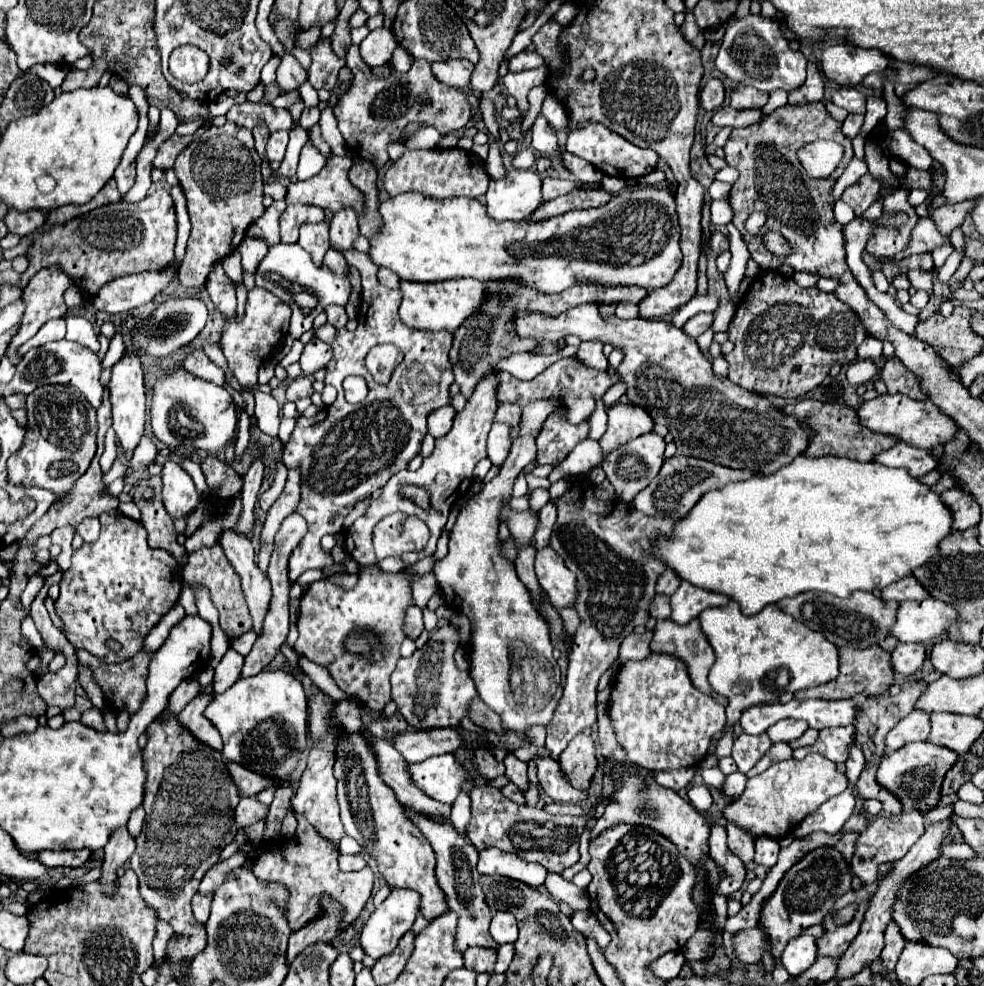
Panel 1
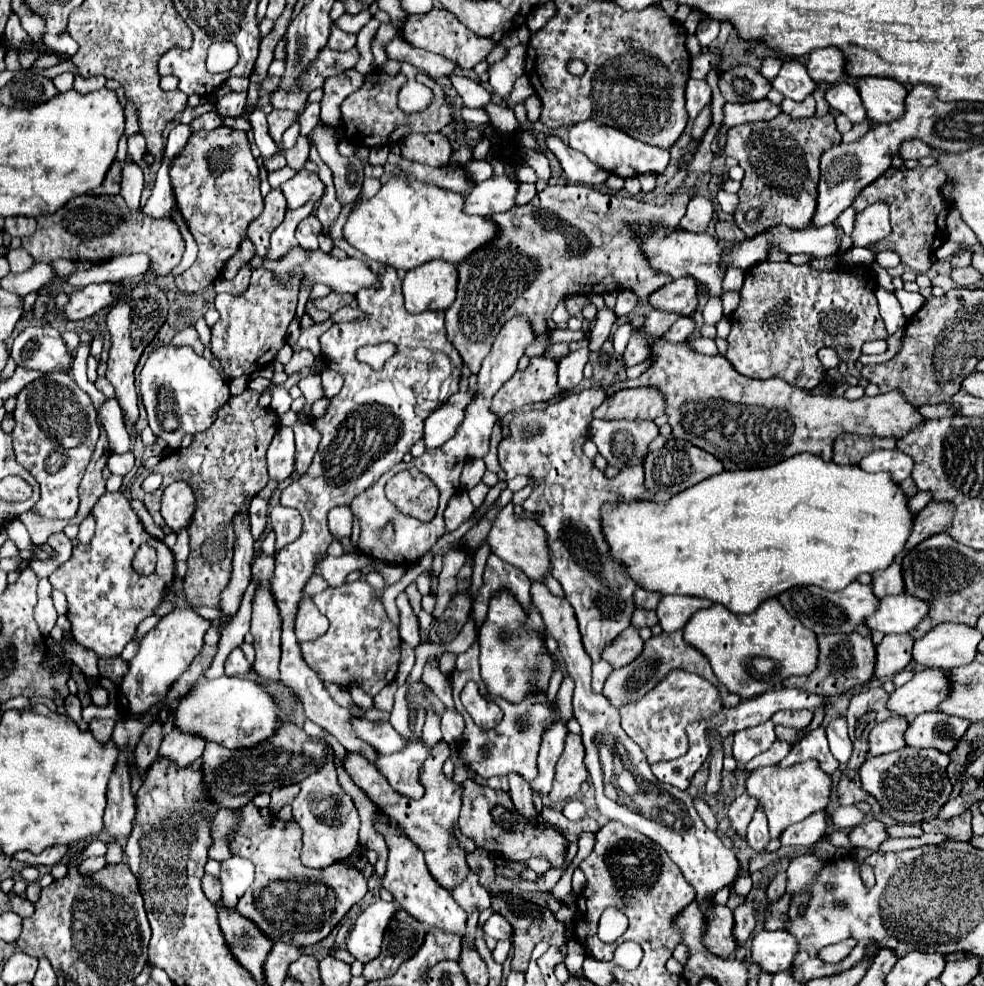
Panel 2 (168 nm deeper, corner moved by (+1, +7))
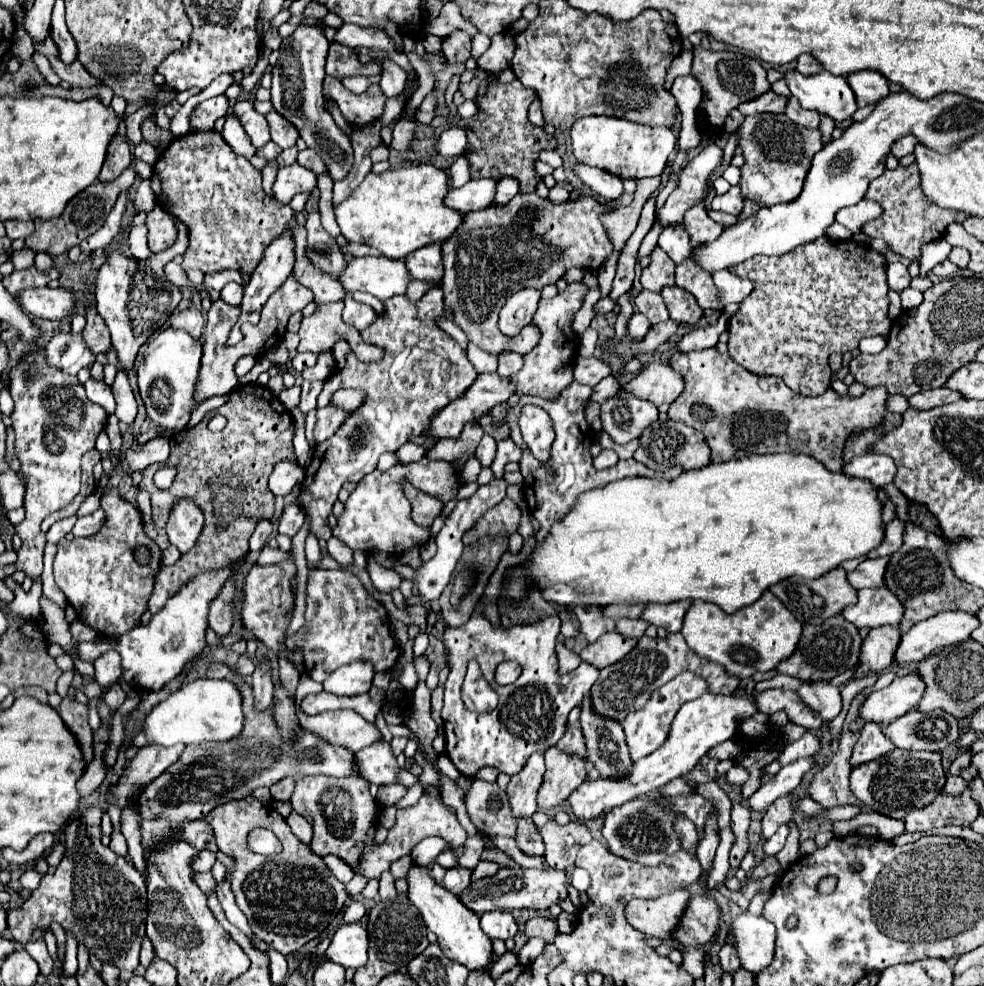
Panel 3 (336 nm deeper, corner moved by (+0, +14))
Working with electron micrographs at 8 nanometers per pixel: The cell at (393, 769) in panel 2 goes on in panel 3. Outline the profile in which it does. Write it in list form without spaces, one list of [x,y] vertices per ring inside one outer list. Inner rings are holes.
[[[378,740],[372,746],[354,752],[354,764],[358,776],[376,786],[394,784],[396,774],[400,772],[396,756],[392,754],[390,744],[384,740]]]

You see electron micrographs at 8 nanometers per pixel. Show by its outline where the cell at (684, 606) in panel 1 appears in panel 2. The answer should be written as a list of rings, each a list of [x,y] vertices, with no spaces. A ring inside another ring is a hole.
[[[665,595],[657,605],[659,625],[663,631],[673,633],[677,629],[683,629],[685,623],[691,619],[691,615],[699,609],[711,607],[713,603],[709,599],[691,597],[691,595]]]

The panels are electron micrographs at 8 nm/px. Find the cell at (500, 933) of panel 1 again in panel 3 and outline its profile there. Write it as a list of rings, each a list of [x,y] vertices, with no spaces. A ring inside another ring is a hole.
[[[486,912],[480,916],[480,928],[490,940],[506,940],[516,934],[516,922],[510,912]]]

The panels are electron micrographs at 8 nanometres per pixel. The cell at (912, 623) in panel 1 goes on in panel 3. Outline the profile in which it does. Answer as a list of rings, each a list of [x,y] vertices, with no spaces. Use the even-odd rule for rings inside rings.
[[[862,588],[858,590],[858,602],[846,606],[842,616],[856,628],[878,628],[884,624],[898,626],[902,618],[902,604],[894,600],[888,588]]]

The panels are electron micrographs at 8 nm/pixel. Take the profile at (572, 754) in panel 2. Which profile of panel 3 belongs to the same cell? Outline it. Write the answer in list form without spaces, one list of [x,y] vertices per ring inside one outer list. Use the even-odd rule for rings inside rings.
[[[548,748],[544,752],[546,772],[544,780],[538,788],[538,808],[550,810],[554,806],[560,806],[570,792],[574,792],[586,778],[586,766],[584,760],[578,756],[570,756],[566,752],[560,752],[558,748]]]

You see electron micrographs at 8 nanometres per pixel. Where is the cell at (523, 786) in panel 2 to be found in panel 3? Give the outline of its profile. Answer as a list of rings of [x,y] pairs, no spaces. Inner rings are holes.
[[[518,820],[516,844],[526,856],[544,856],[544,844],[538,828],[534,828],[532,820]]]

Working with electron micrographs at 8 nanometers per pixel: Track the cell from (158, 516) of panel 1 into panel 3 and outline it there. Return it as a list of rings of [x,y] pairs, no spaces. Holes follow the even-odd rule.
[[[260,384],[240,386],[232,392],[232,400],[218,410],[226,418],[226,428],[222,432],[208,430],[208,422],[214,416],[212,410],[198,426],[170,436],[170,458],[166,464],[178,468],[172,488],[164,492],[154,486],[154,466],[148,466],[142,474],[140,490],[148,490],[152,494],[152,520],[156,528],[166,526],[168,514],[174,502],[180,498],[198,498],[198,508],[206,518],[196,546],[188,550],[188,554],[182,554],[176,564],[160,568],[154,582],[154,592],[148,600],[150,614],[162,610],[166,600],[172,598],[192,576],[204,570],[224,568],[248,554],[248,540],[258,520],[270,520],[274,516],[274,494],[268,488],[270,472],[282,460],[296,462],[292,446],[296,428],[292,414],[268,388],[262,388]]]

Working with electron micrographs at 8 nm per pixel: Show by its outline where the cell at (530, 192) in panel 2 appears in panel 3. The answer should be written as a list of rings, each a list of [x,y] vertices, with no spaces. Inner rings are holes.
[[[502,178],[496,188],[496,204],[508,204],[518,194],[518,182],[514,178]]]

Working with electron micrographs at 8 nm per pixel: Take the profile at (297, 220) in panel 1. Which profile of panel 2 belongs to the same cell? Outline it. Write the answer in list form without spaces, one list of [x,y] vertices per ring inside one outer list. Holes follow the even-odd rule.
[[[305,203],[297,209],[287,209],[283,223],[271,233],[271,249],[267,253],[269,259],[279,259],[281,255],[285,255],[285,251],[289,251],[289,247],[299,245],[295,239],[295,229],[299,221],[303,221],[311,213],[313,213],[313,203]]]

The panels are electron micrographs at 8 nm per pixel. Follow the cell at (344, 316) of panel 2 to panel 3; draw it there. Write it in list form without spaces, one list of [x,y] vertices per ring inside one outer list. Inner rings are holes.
[[[346,296],[344,302],[346,302],[346,306],[344,306],[344,320],[346,320],[346,324],[354,326],[356,330],[368,328],[378,318],[378,314],[370,306],[356,302],[352,296]]]

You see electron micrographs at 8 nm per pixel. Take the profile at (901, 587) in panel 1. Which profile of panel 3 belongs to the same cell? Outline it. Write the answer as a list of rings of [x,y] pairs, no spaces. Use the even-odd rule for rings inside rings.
[[[866,558],[858,564],[854,572],[848,572],[848,582],[852,588],[880,588],[884,586],[884,572],[886,572],[888,558]]]

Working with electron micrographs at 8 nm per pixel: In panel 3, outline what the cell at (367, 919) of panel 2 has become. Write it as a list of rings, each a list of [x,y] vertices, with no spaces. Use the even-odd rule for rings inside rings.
[[[344,924],[336,930],[324,958],[344,968],[360,968],[368,958],[368,934],[366,924]]]

